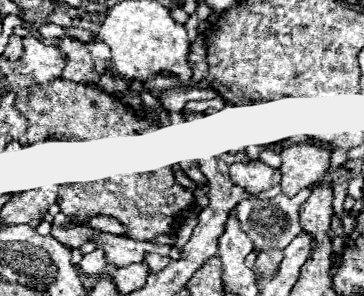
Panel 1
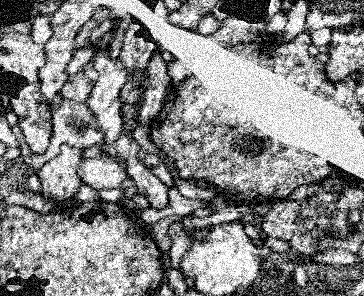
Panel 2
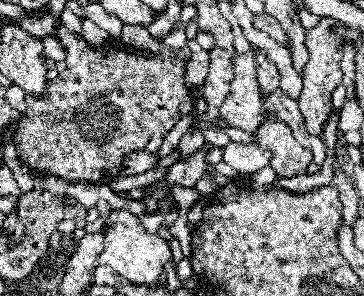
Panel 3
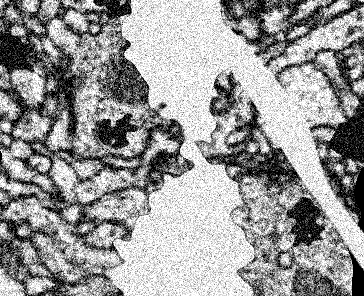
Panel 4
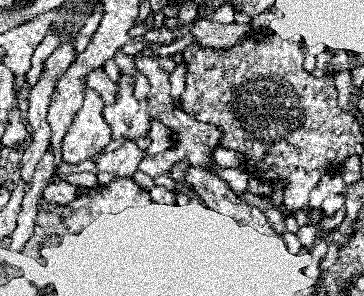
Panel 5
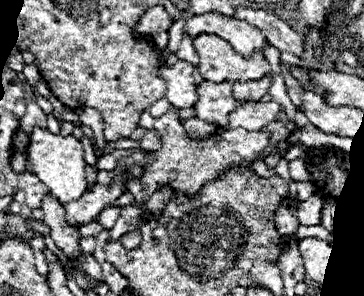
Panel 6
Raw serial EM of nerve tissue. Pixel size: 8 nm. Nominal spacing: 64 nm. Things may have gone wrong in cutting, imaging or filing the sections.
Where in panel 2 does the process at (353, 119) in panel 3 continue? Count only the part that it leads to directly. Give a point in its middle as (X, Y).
(1, 131)

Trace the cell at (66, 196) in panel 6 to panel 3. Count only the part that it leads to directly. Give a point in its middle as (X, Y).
(138, 256)

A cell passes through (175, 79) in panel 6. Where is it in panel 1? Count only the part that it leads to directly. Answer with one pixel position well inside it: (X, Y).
(253, 177)

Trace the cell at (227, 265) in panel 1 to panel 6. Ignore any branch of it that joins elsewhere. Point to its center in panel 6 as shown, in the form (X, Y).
(214, 102)

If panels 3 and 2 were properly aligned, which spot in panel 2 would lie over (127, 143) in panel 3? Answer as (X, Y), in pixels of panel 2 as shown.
(216, 170)

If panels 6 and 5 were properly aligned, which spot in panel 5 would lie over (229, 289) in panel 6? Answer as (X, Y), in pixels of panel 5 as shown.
(310, 73)

